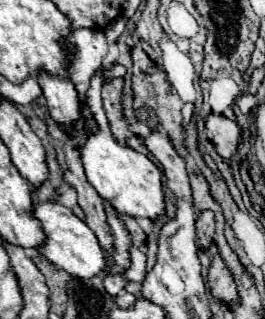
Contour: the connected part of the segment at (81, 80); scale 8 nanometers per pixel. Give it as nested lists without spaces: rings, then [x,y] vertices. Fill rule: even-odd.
[[[78,28],[70,32],[70,80],[78,90],[78,98],[82,104],[82,116],[88,120],[88,134],[98,132],[98,124],[92,118],[90,110],[84,104],[84,94],[90,88],[92,74],[102,66],[104,56],[108,54],[108,42],[102,30],[96,28]],[[74,40],[74,42],[72,42]]]

